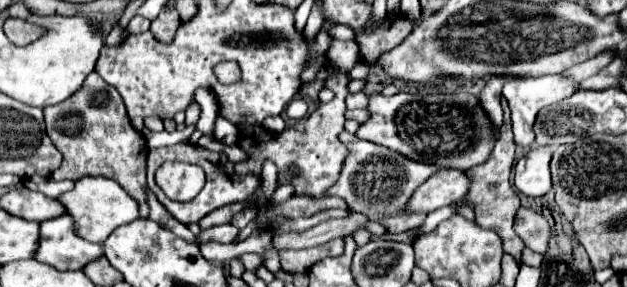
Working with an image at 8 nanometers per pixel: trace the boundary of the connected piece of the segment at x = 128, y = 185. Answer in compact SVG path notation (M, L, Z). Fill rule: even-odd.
M92 72L84 86L58 106L44 108L46 130L54 146L64 154L62 166L52 174L54 180L76 180L84 176L104 176L118 182L132 198L140 202L142 218L148 216L146 206L146 140L132 128L126 106L118 90Z

